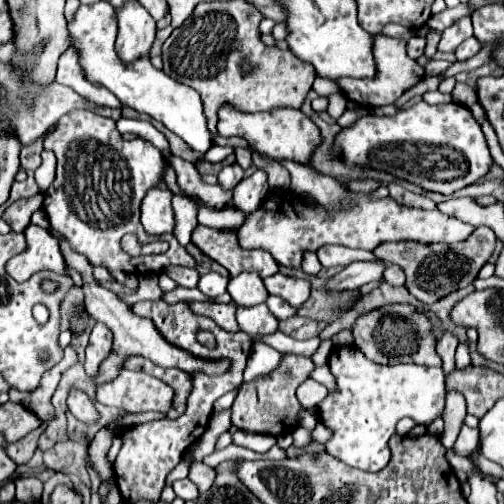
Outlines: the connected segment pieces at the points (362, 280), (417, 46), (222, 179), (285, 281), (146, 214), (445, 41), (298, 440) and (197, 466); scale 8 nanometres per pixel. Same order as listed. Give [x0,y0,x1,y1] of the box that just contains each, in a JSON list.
[[327,260,387,290],[407,36,427,58],[219,162,243,188],[263,272,311,306],[141,188,175,236],[439,16,473,52],[293,428,313,448],[189,462,217,492]]

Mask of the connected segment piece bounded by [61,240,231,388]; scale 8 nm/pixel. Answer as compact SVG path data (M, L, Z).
M67 240L61 242L61 250L63 250L65 260L71 262L71 266L83 274L83 288L85 288L87 312L89 312L97 322L103 322L105 326L109 326L109 330L113 332L113 350L111 350L111 354L101 362L97 374L91 378L91 382L95 384L95 388L99 388L101 384L107 384L107 382L111 382L113 378L117 378L117 374L123 370L123 364L125 364L125 360L127 360L129 356L143 356L143 358L151 360L153 364L157 364L157 366L161 366L161 368L179 368L179 370L189 372L189 374L191 374L191 372L193 372L193 374L201 372L201 374L207 374L207 376L221 376L221 374L229 372L231 360L227 360L227 358L221 358L221 360L197 358L197 356L193 356L191 352L185 352L185 350L181 350L181 348L175 348L175 344L169 344L169 342L161 336L161 332L157 332L155 324L153 324L149 318L141 318L141 316L133 314L133 310L131 310L129 304L125 304L125 302L123 302L117 294L113 294L109 288L105 288L105 286L101 286L101 284L97 284L97 282L93 280L93 276L91 276L93 266L87 264L85 256L73 252L73 250L69 248L69 242L67 242Z

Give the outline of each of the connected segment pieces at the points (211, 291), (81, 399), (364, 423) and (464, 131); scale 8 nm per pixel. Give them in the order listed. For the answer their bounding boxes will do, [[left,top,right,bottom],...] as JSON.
[[197,272,229,298],[67,390,99,424],[321,348,445,472],[331,100,493,196]]

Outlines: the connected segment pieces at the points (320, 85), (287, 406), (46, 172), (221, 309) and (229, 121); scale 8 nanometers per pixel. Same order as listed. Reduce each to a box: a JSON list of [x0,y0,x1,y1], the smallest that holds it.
[[313,76,337,96],[231,354,315,436],[35,152,57,192],[191,302,239,330],[217,104,321,164]]

